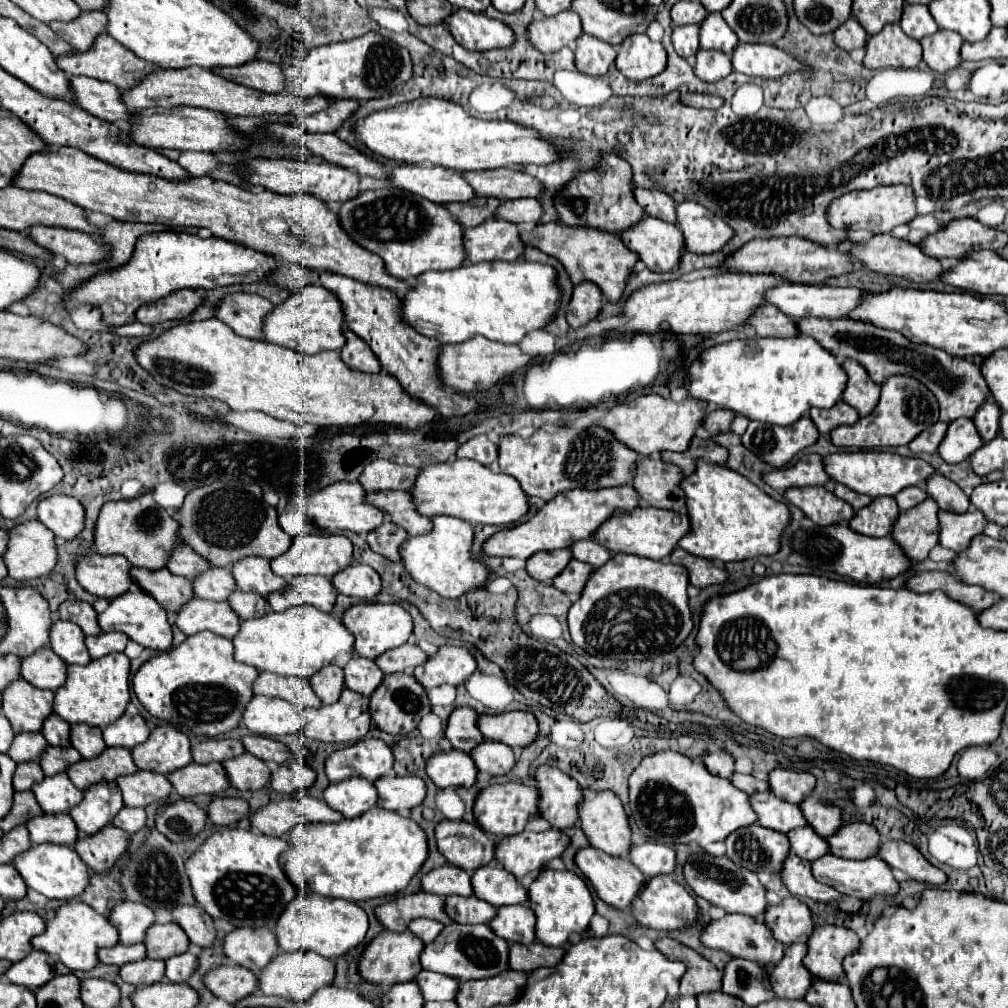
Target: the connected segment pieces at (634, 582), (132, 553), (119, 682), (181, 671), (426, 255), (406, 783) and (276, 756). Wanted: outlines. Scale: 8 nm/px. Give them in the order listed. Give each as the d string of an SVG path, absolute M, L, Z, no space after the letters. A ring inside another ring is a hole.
M616 553L614 559L610 559L610 563L594 571L594 575L588 579L582 591L580 601L576 601L570 607L568 627L572 641L588 655L616 661L650 659L670 653L684 643L684 639L690 635L694 627L686 589L688 589L688 571L684 567L674 565L670 561L650 561L646 557Z
M142 493L136 499L120 499L108 501L106 507L100 509L100 515L94 525L94 545L100 555L124 555L130 565L144 567L144 569L162 569L166 565L168 553L174 545L180 543L178 539L178 521L172 519L166 509L162 509L154 499L152 493Z
M110 653L102 659L92 659L86 665L66 665L66 683L54 691L54 711L66 723L88 723L106 727L124 713L130 701L130 659L124 653Z
M210 631L186 637L178 647L148 659L132 679L132 689L146 711L168 721L176 729L190 729L194 735L216 737L238 727L242 709L252 699L252 683L258 671L252 665L234 661L232 641Z
M398 187L364 191L356 199L346 201L338 217L350 237L380 255L386 263L386 271L398 279L408 281L430 269L444 271L466 263L462 223L458 223L442 203L434 203L410 191Z
M386 775L374 781L374 787L378 791L376 805L388 811L396 813L408 813L412 807L420 805L426 797L426 785L420 777L396 777Z
M246 735L242 737L242 745L248 753L252 753L254 757L266 761L266 763L286 763L286 761L292 761L294 759L294 753L282 745L280 741L272 741L268 737L256 737L256 735Z

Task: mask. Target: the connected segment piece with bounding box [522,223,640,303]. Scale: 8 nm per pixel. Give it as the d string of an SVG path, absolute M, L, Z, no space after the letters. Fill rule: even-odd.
M546 223L546 225L536 225L530 231L522 231L522 241L526 245L534 245L540 251L556 257L568 275L572 277L572 283L578 285L582 281L590 281L600 287L600 291L606 295L610 303L620 301L628 277L634 273L634 265L638 263L638 255L630 251L618 235L606 235L582 227L568 227L560 223Z

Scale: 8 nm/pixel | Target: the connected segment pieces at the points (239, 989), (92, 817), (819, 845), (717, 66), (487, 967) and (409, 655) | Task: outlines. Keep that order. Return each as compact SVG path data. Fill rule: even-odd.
M220 965L204 975L204 985L216 997L224 999L226 1003L234 1005L244 995L258 991L256 975L240 965Z
M102 781L92 787L86 787L82 803L74 805L68 813L82 833L94 835L94 831L100 831L102 827L110 825L110 819L122 807L124 803L116 781Z
M798 827L788 831L788 839L790 839L790 851L796 853L800 859L814 861L820 855L828 853L826 839L822 839L820 835L814 835L810 827Z
M700 49L696 53L696 65L694 65L694 73L708 83L720 81L726 75L730 75L732 71L732 61L730 55L722 53L722 51L706 51Z
M452 923L444 925L440 935L424 945L420 953L420 963L422 969L436 971L450 975L458 981L470 981L470 979L488 979L498 975L500 971L508 969L508 943L494 935L488 925L462 925L462 923Z
M404 643L402 647L396 647L396 649L390 649L386 653L382 653L378 659L376 659L376 665L382 669L382 673L412 673L414 667L422 665L424 661L428 659L428 655L416 647L414 643Z

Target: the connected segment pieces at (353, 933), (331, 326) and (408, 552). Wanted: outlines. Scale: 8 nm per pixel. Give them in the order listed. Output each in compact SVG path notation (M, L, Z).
M298 893L296 899L278 917L274 931L278 939L279 953L308 949L332 959L344 955L348 949L364 941L364 935L368 931L368 915L352 901L330 899L316 893Z
M320 285L304 287L300 293L294 293L282 305L274 307L264 319L264 335L270 343L284 345L298 353L320 353L320 351L340 351L346 343L344 337L344 311L338 297Z
M434 517L434 531L430 535L410 537L402 547L402 559L414 581L426 585L428 589L436 591L442 597L460 597L472 589L482 589L490 579L490 569L482 563L472 559L470 547L474 541L474 529L468 521L454 519L454 517Z

